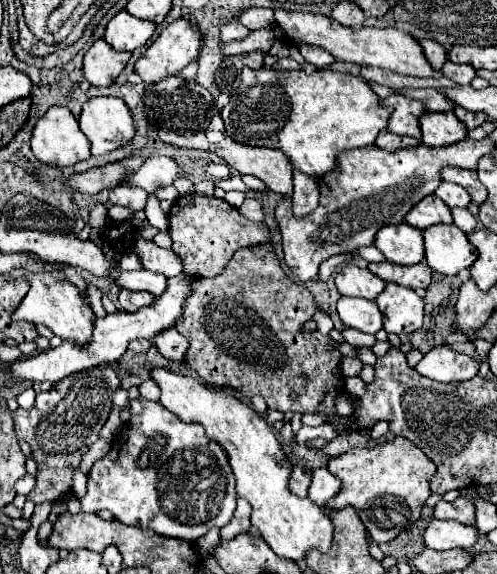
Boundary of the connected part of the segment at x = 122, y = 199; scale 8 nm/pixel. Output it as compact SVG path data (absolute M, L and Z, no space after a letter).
M120 184L120 186L116 186L116 188L110 190L110 202L112 204L128 206L134 212L138 212L138 210L142 210L146 206L146 198L148 198L148 192L144 192L138 186Z

